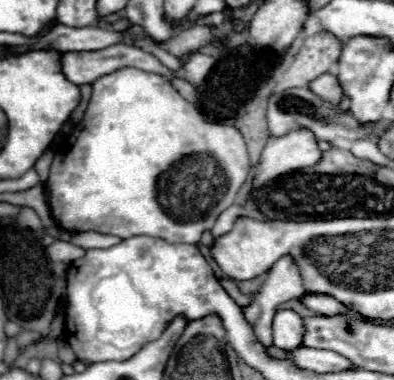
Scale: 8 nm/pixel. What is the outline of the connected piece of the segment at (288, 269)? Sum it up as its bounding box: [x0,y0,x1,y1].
[243,256,305,346]

